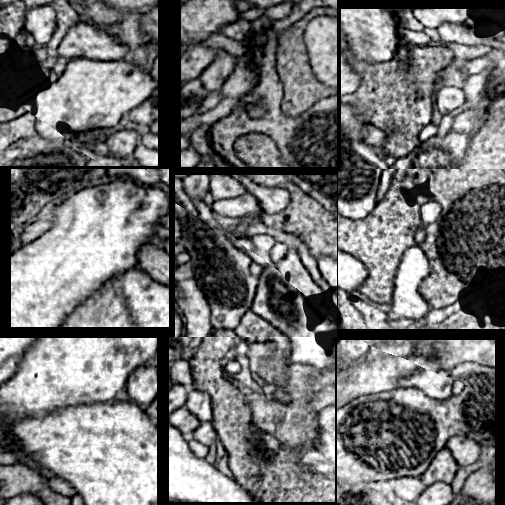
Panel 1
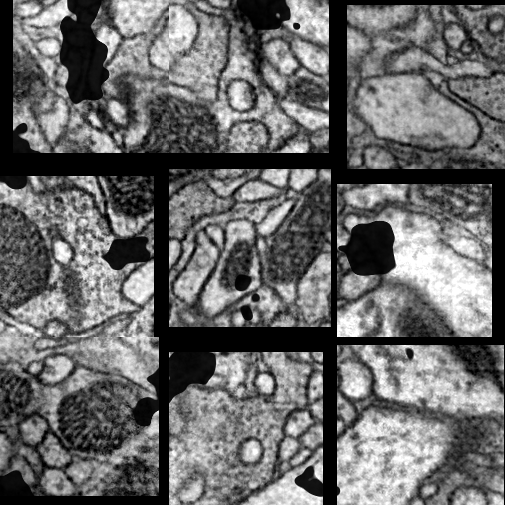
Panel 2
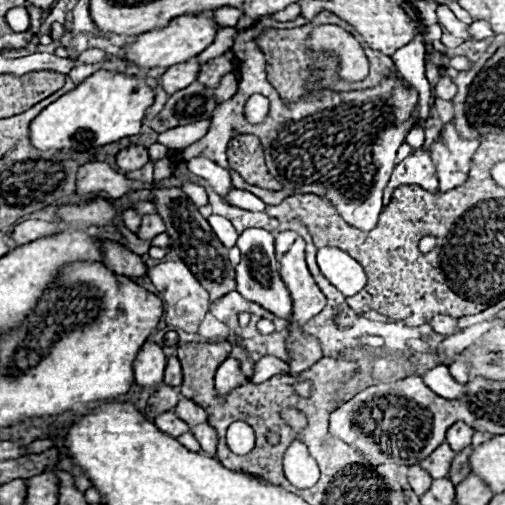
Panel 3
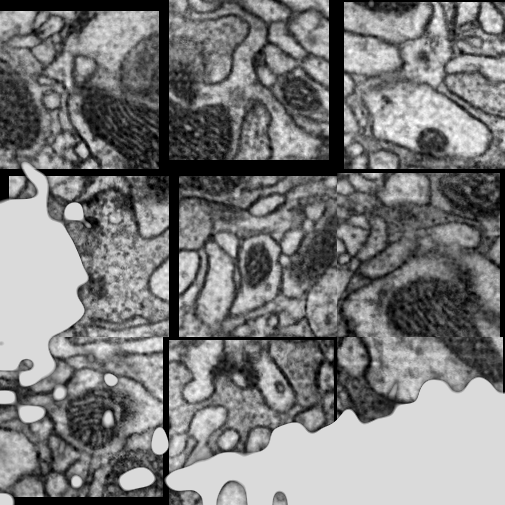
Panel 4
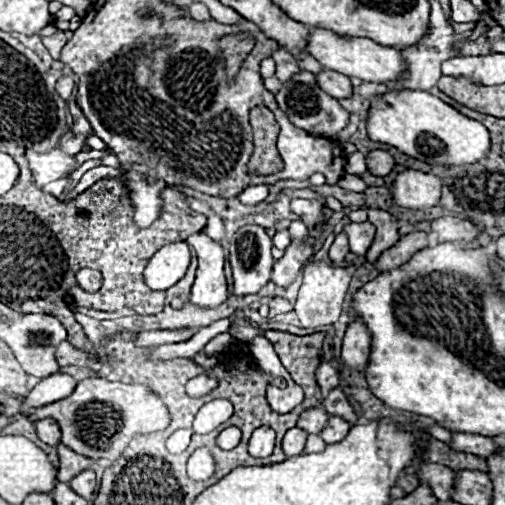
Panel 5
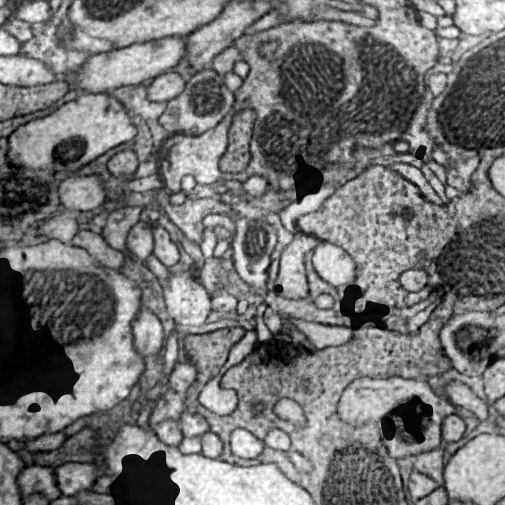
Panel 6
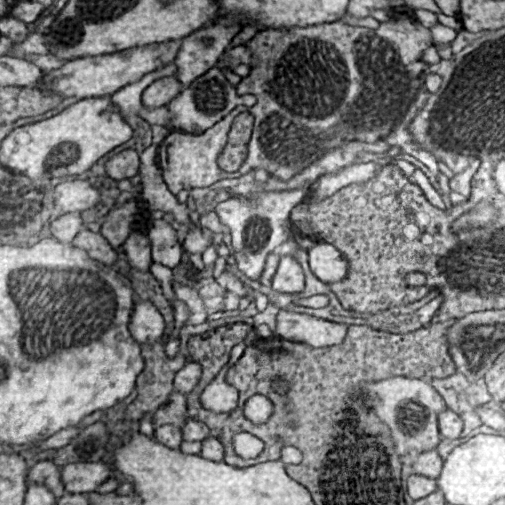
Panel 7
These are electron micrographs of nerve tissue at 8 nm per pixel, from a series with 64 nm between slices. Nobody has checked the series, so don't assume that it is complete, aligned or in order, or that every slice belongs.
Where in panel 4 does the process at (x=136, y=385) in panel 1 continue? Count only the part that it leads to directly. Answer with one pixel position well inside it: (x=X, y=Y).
(x=351, y=356)

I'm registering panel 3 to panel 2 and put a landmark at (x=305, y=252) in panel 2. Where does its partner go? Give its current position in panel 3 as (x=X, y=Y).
(x=193, y=262)

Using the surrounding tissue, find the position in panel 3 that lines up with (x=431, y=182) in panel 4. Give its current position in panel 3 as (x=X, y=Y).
(x=68, y=178)

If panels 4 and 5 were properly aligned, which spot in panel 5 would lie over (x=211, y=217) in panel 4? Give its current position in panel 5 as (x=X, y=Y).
(x=201, y=210)

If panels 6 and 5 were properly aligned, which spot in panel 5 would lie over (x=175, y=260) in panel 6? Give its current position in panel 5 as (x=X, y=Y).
(x=329, y=260)

